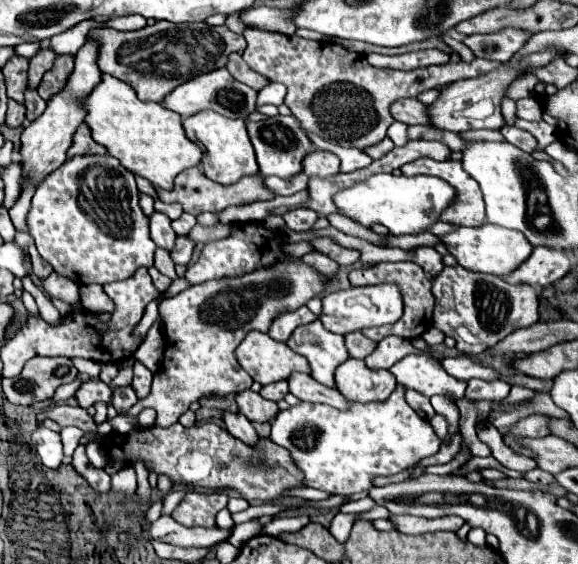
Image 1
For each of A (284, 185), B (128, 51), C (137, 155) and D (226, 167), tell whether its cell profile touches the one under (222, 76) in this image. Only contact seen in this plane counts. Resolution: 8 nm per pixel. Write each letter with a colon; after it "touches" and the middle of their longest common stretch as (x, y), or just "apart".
A: apart
B: touches (190, 79)
C: touches (171, 110)
D: touches (216, 112)

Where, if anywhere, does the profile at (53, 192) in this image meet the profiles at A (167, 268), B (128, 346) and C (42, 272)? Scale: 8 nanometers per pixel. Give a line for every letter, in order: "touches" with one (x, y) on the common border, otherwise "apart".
A: touches (153, 256)
B: touches (125, 278)
C: touches (42, 256)

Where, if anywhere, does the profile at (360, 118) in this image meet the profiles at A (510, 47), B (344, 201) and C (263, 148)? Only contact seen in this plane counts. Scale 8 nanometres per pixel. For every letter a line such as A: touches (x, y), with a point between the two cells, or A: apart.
A: touches (487, 59)
B: apart
C: touches (299, 123)

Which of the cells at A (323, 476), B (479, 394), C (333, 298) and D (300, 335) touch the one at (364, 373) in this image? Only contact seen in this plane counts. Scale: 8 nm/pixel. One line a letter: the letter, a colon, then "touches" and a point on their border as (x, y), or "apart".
A: touches (375, 401)
B: apart
C: apart
D: touches (336, 369)

